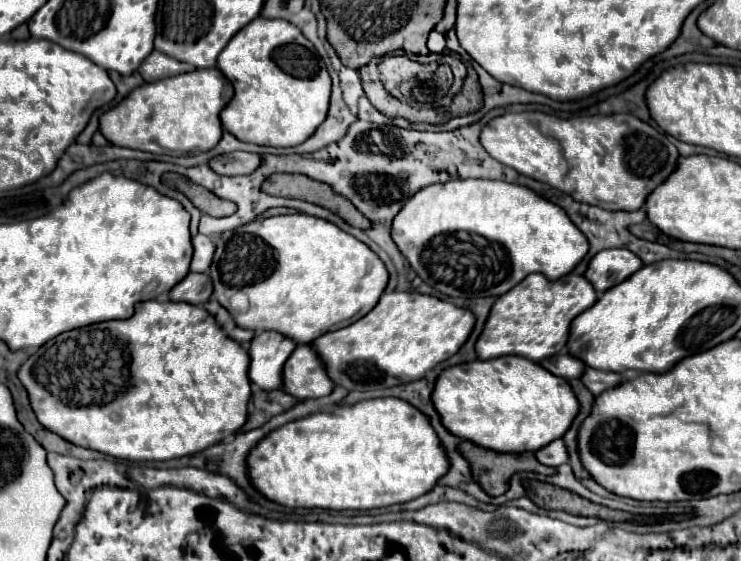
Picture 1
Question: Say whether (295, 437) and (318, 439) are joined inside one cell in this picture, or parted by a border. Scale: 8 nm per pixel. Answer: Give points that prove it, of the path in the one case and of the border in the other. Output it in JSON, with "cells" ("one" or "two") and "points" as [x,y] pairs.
{"cells":"one","points":[[310,448]]}

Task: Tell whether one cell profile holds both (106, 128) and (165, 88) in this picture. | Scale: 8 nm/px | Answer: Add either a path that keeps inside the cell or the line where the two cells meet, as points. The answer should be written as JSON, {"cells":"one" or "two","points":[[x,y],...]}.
{"cells":"one","points":[[123,133],[139,99],[143,92]]}

